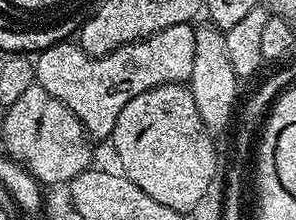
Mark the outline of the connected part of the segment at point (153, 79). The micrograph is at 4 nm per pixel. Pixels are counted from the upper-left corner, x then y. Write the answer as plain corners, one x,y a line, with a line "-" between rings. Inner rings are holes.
192,23
170,25
170,29
162,29
150,37
136,40
135,43
127,43
105,55
87,55
80,48
79,42
65,41
56,43
35,56
35,84
72,110
74,117
81,122
85,132
93,140
94,138
107,140
114,129
114,121
118,121
118,113
126,109
126,101
138,97
138,93
146,93
167,83
187,84
190,73
194,69
195,56
196,27

